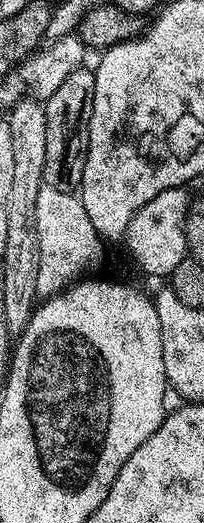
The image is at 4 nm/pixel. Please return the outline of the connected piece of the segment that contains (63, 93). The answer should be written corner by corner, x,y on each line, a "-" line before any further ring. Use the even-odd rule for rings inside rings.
84,66
73,70
57,91
45,101
47,129
45,130
45,174
43,179
57,190
75,192
85,174
85,158
89,150
89,118
93,118
95,73

